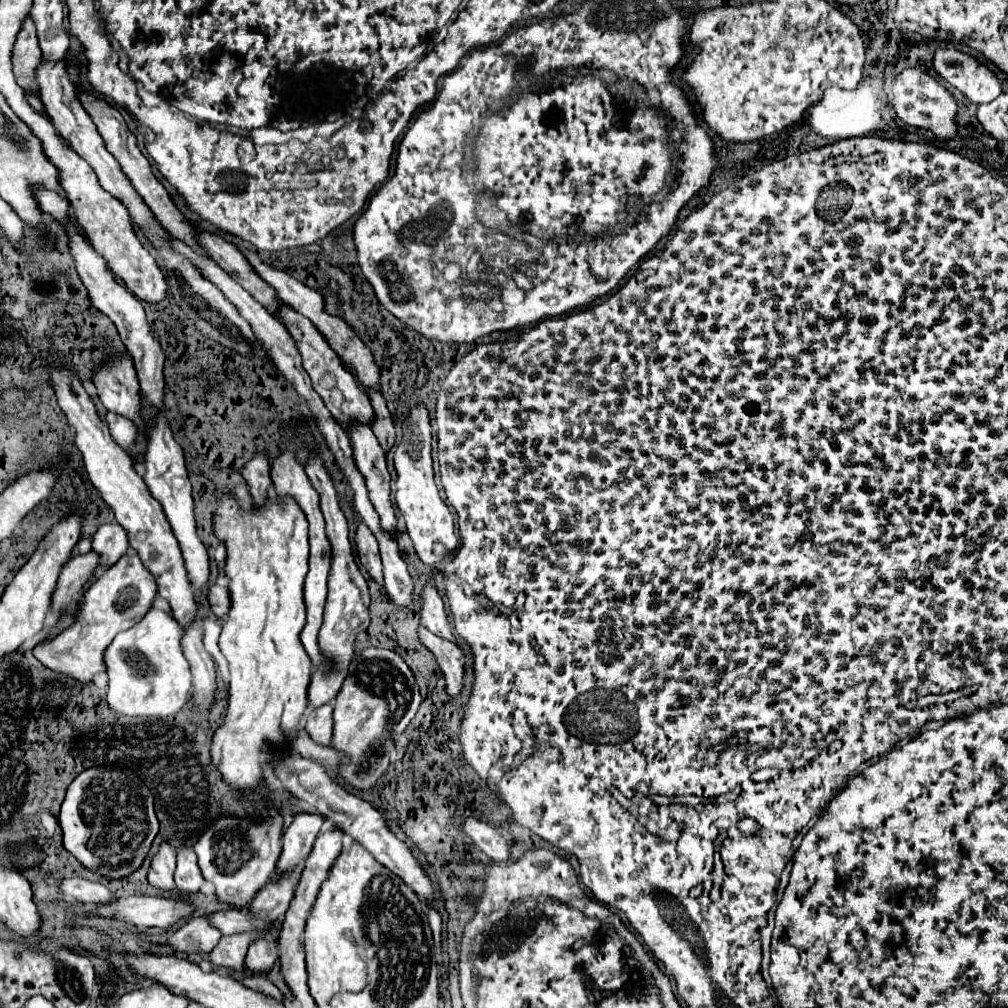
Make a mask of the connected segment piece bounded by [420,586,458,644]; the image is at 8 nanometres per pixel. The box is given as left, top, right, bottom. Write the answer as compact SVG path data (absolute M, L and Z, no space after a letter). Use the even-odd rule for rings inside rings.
M426 586L424 592L422 592L422 608L420 608L420 614L422 614L422 626L428 628L432 634L440 636L440 638L448 638L452 642L458 644L450 624L448 624L448 616L446 616L446 610L444 610L444 602L440 598L440 594L436 592L434 586Z

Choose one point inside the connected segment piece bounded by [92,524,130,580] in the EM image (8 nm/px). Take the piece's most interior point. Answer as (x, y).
(111, 541)

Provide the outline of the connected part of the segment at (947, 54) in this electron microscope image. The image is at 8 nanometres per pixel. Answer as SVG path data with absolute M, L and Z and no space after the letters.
M936 50L934 70L946 80L946 84L962 90L964 96L976 104L992 102L1002 92L996 74L974 56L960 50Z

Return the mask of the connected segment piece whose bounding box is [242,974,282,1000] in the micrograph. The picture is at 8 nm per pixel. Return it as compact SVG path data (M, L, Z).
M264 974L246 976L246 978L242 980L242 984L248 986L248 988L252 988L252 990L258 990L258 992L264 992L264 994L268 994L268 996L276 996L278 1000L282 1000L282 992L280 992Z

